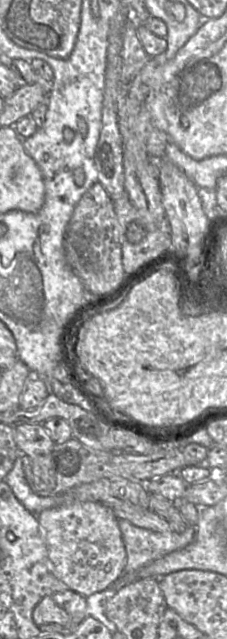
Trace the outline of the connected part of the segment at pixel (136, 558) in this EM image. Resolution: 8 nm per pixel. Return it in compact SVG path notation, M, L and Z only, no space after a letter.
M118 518L125 543L127 560L123 573L136 571L174 551L185 548L195 537L195 526L183 532L154 532L133 525L129 520Z

